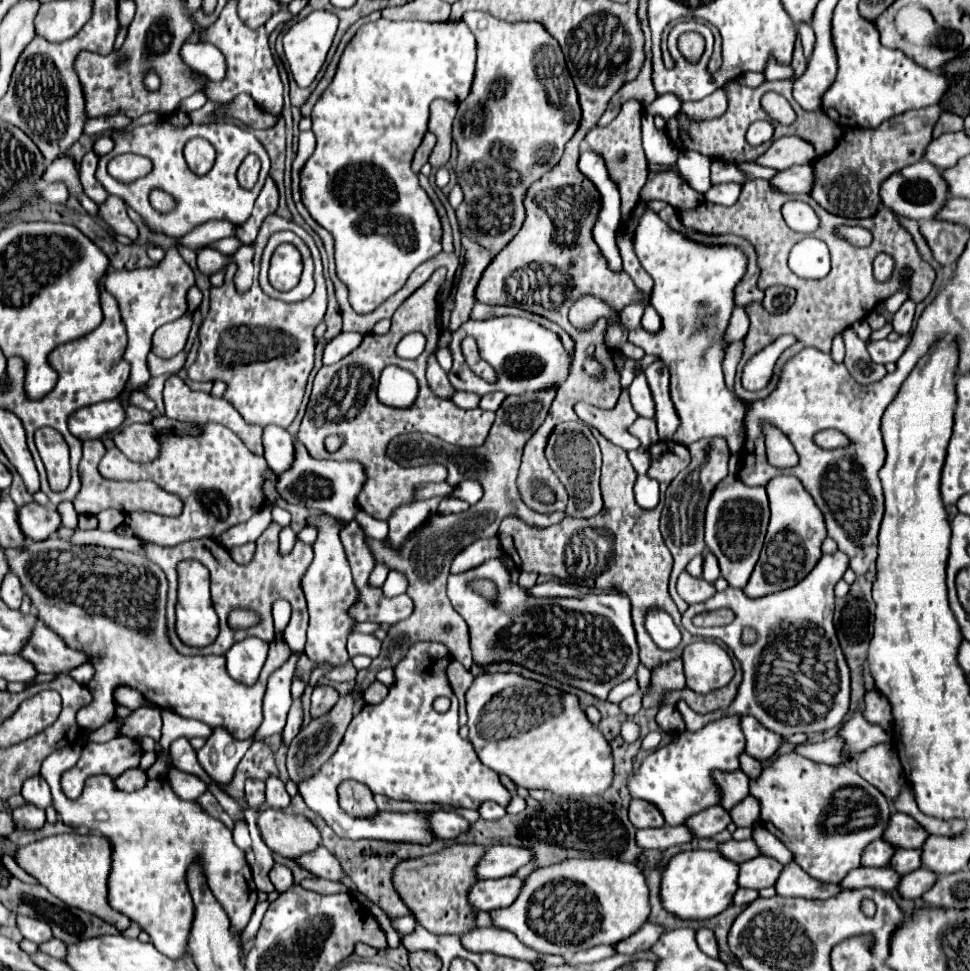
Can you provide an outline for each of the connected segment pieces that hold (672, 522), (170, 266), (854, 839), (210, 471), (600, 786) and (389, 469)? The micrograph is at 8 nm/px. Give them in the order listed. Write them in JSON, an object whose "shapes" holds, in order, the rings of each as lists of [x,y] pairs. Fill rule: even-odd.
{"shapes":[[[[720,438],[698,440],[698,442],[690,444],[688,450],[692,454],[692,460],[690,460],[688,468],[684,472],[680,472],[676,476],[676,480],[668,486],[666,502],[662,508],[662,536],[674,558],[674,570],[670,576],[670,596],[680,612],[686,612],[688,604],[676,592],[676,578],[686,568],[686,564],[696,554],[702,554],[702,550],[706,548],[706,544],[704,544],[704,510],[710,500],[712,488],[728,476],[728,458],[730,458],[730,448],[728,448],[726,440],[720,440]]],[[[170,246],[166,250],[166,258],[152,266],[152,268],[138,268],[138,270],[110,270],[104,288],[116,298],[122,322],[126,326],[128,334],[128,348],[126,348],[126,362],[130,362],[130,380],[126,384],[126,390],[140,390],[142,384],[148,382],[148,366],[146,356],[152,348],[152,334],[166,322],[178,320],[186,312],[186,292],[194,286],[194,272],[190,266],[182,260],[176,246]]],[[[796,752],[778,756],[768,766],[764,766],[760,778],[750,782],[750,794],[760,800],[762,826],[794,852],[796,864],[804,872],[824,882],[842,882],[850,870],[862,866],[864,848],[872,840],[882,838],[890,820],[888,800],[884,800],[880,790],[872,788],[872,784],[868,784],[854,768],[820,764]]],[[[208,422],[206,426],[202,424],[202,432],[196,436],[176,436],[172,432],[168,434],[158,434],[158,442],[160,442],[160,454],[156,460],[152,462],[132,462],[128,460],[124,454],[120,454],[118,448],[112,448],[104,454],[104,458],[100,460],[100,474],[108,480],[154,480],[156,484],[160,484],[164,490],[168,492],[176,492],[182,500],[184,500],[184,510],[180,516],[170,518],[170,516],[160,516],[154,512],[130,512],[128,514],[128,526],[134,530],[134,534],[146,542],[152,544],[160,544],[160,546],[176,546],[180,542],[188,542],[188,540],[196,540],[196,538],[218,538],[222,532],[226,532],[228,528],[246,522],[252,514],[256,514],[262,504],[264,504],[264,492],[262,492],[262,484],[264,484],[264,474],[268,470],[268,464],[262,456],[254,456],[252,452],[248,452],[248,448],[240,442],[240,438],[216,424],[216,422]]],[[[494,672],[474,678],[472,686],[466,692],[470,728],[468,740],[472,742],[480,762],[496,770],[498,774],[506,774],[518,786],[542,788],[558,796],[594,796],[608,790],[614,778],[612,748],[604,734],[586,720],[578,696],[560,694],[550,698],[546,694],[540,698],[532,694],[532,688],[534,684],[530,684],[530,680],[510,672]]],[[[438,268],[430,276],[430,280],[426,284],[422,284],[394,312],[392,332],[388,332],[384,336],[368,334],[364,338],[364,342],[354,352],[344,356],[340,362],[336,362],[332,366],[322,366],[318,370],[318,374],[314,378],[312,396],[310,396],[310,402],[308,402],[300,432],[298,432],[298,440],[306,446],[310,456],[328,458],[328,460],[358,460],[366,466],[370,480],[366,482],[362,494],[358,496],[358,502],[366,514],[370,514],[372,518],[378,518],[378,520],[388,520],[394,508],[398,508],[402,504],[412,504],[414,490],[418,484],[444,482],[448,476],[447,467],[443,464],[423,464],[417,467],[402,467],[400,464],[396,464],[386,454],[386,446],[394,436],[414,432],[414,430],[416,432],[430,432],[434,436],[440,436],[448,444],[454,444],[454,446],[461,448],[476,448],[480,444],[484,444],[488,430],[494,422],[494,412],[486,412],[482,408],[474,408],[474,410],[458,408],[452,400],[438,398],[426,382],[426,364],[428,364],[430,354],[436,350],[436,344],[438,344],[438,338],[442,332],[438,326],[436,314],[440,312],[438,292],[440,292],[440,286],[444,284],[444,280],[446,280],[446,268]],[[414,330],[418,330],[426,336],[426,340],[428,340],[426,350],[416,360],[402,360],[396,356],[394,348],[406,334],[410,334]],[[388,364],[396,364],[400,368],[406,368],[418,378],[420,390],[416,408],[394,410],[394,408],[384,406],[376,400],[376,380]],[[328,434],[344,434],[346,436],[346,444],[334,454],[330,454],[324,448],[324,438]]]]}

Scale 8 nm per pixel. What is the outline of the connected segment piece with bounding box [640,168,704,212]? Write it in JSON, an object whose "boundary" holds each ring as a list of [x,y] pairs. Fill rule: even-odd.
{"boundary":[[[674,168],[674,172],[648,172],[648,180],[640,192],[642,200],[664,200],[674,206],[678,212],[696,208],[704,200]]]}

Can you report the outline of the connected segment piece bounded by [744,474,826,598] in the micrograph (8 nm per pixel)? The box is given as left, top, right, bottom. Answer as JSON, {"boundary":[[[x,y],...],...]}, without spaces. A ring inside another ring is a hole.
{"boundary":[[[776,476],[766,484],[766,492],[770,496],[770,524],[766,534],[766,544],[770,544],[770,552],[764,550],[760,560],[750,576],[750,582],[744,588],[744,594],[750,598],[760,598],[772,592],[780,592],[804,580],[810,570],[820,560],[820,544],[826,538],[826,524],[820,508],[814,504],[812,496],[804,490],[796,476]]]}

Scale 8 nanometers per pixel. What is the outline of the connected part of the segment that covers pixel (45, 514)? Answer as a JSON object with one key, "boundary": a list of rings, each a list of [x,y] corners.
{"boundary":[[[36,502],[20,508],[20,528],[30,540],[46,540],[62,526],[62,516],[52,506],[40,506]]]}

